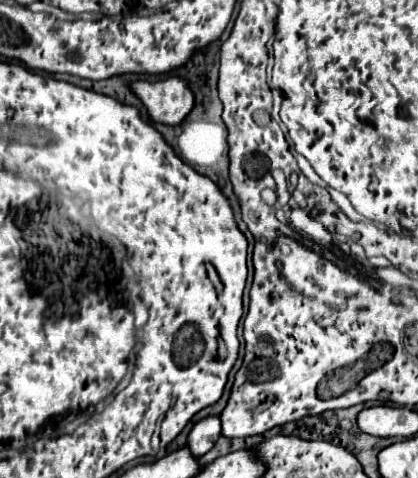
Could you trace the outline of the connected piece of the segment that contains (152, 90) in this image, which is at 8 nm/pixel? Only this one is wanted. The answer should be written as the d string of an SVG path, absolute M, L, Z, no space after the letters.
M182 76L164 78L158 82L134 80L130 90L144 104L152 122L178 126L194 108L194 92Z

